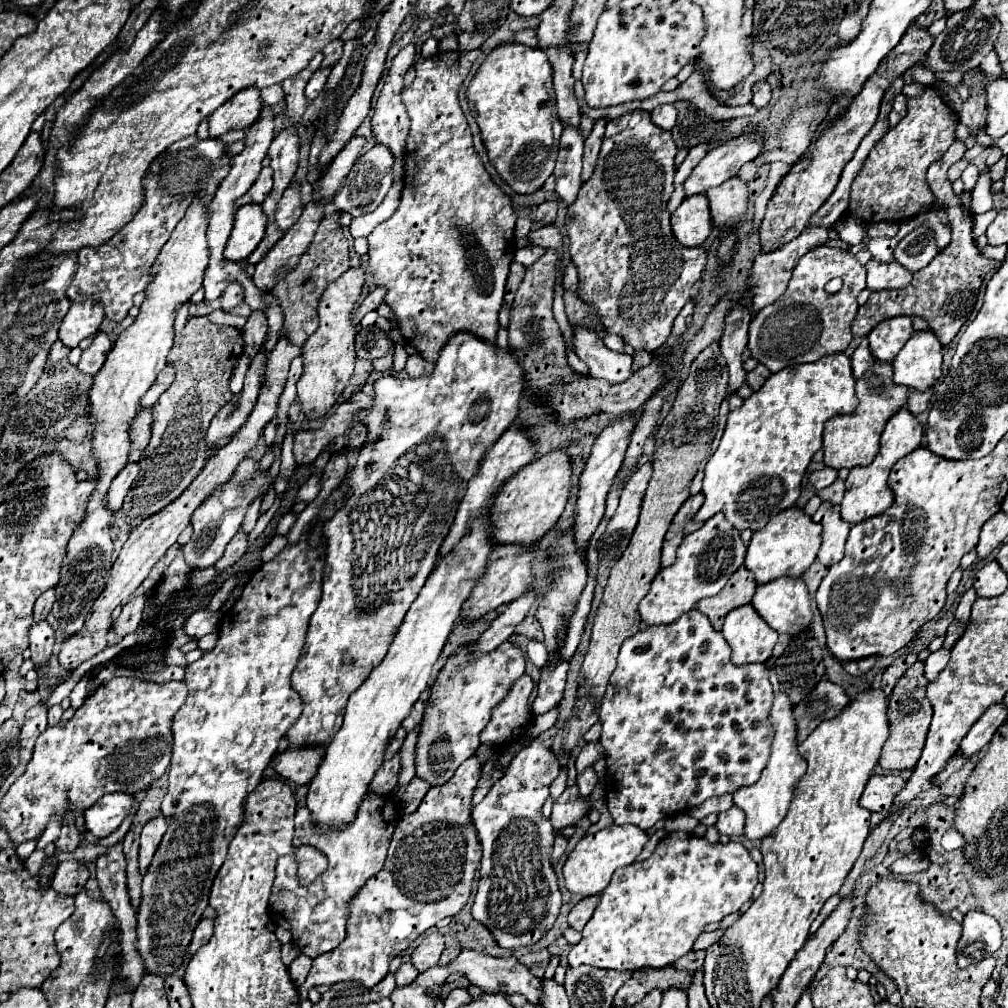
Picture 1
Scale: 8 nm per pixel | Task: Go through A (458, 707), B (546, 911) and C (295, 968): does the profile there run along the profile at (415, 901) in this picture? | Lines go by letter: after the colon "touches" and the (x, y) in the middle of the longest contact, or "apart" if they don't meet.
A: touches (454, 772)
B: touches (481, 847)
C: touches (308, 973)

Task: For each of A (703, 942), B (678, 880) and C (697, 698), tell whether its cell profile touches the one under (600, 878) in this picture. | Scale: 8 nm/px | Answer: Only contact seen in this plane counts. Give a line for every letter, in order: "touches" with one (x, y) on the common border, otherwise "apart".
A: apart
B: touches (614, 872)
C: touches (630, 824)

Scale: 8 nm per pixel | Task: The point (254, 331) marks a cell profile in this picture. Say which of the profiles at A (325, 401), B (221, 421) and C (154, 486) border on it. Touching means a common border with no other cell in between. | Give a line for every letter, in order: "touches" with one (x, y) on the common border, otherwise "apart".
A: apart
B: touches (256, 354)
C: touches (243, 341)

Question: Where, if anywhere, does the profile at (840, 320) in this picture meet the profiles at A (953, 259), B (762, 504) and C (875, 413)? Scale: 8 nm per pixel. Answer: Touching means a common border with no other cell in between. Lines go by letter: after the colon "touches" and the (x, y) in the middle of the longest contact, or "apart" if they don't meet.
A: touches (852, 321)
B: touches (807, 362)
C: apart

